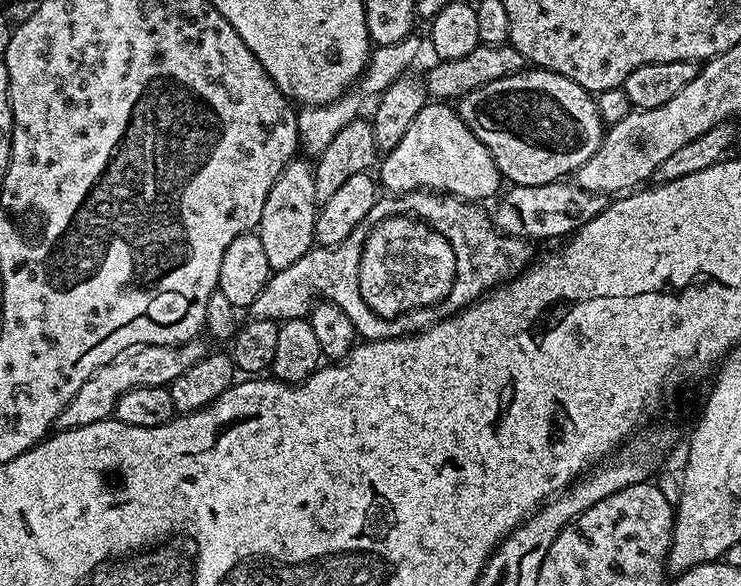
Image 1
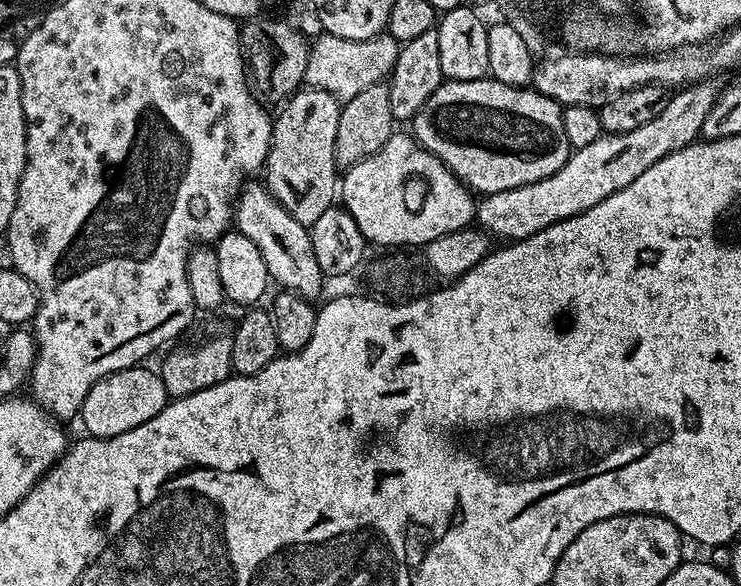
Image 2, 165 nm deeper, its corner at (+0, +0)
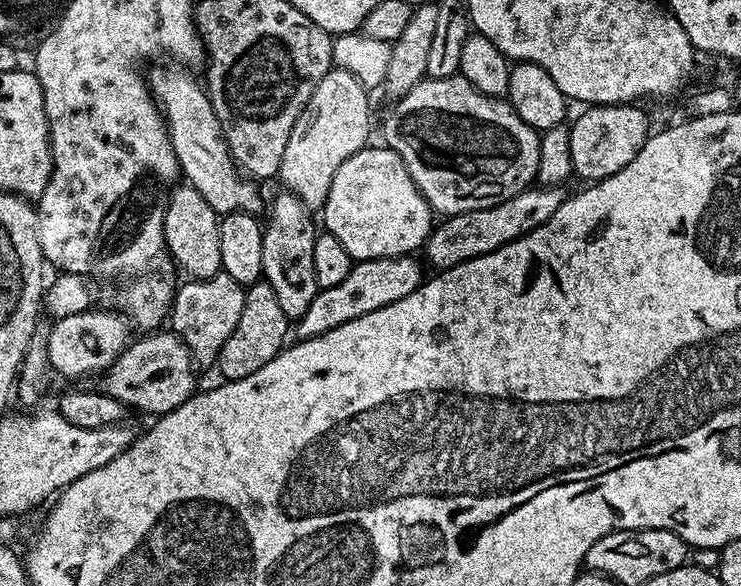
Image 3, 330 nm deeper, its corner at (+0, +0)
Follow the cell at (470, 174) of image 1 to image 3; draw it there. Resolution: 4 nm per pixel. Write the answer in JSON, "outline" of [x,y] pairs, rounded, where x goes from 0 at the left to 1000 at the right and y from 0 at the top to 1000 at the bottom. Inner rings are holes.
{"outline":[[[493,249],[472,270],[467,270],[462,283],[456,283],[456,297],[451,297],[451,311],[445,311],[445,331],[435,357],[436,387],[445,399],[451,399],[451,406],[456,406],[462,420],[467,420],[467,433],[472,433],[476,445],[560,432],[578,415],[578,401],[586,387],[584,358],[564,324],[559,304],[553,304],[543,270],[537,270],[537,263],[532,263],[532,256],[522,249],[502,251]]]}

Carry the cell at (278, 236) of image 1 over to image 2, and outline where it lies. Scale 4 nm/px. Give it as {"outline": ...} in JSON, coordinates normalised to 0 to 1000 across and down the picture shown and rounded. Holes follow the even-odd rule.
{"outline":[[[410,147],[387,166],[383,181],[367,206],[359,319],[382,355],[402,372],[402,379],[418,386],[429,379],[440,357],[449,353],[456,334],[451,235],[456,235],[462,177],[440,154]]]}

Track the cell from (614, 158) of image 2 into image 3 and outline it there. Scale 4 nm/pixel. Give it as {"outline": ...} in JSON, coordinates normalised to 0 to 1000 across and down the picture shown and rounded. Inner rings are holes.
{"outline":[[[714,317],[698,334],[673,343],[660,355],[595,374],[595,382],[592,377],[578,401],[578,415],[570,425],[571,435],[578,435],[576,449],[583,449],[584,459],[598,461],[618,454],[641,437],[661,433],[679,416],[694,413],[700,403],[731,386],[731,379],[737,379],[764,338],[761,326],[756,317]]]}

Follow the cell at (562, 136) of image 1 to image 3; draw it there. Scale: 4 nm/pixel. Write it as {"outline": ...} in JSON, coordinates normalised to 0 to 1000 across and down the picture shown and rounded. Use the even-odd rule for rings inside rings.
{"outline":[[[628,130],[567,137],[553,160],[525,184],[529,186],[518,198],[517,244],[543,270],[553,304],[559,304],[584,363],[607,370],[660,355],[698,334],[723,307],[729,227],[699,201],[684,169],[650,160]]]}

